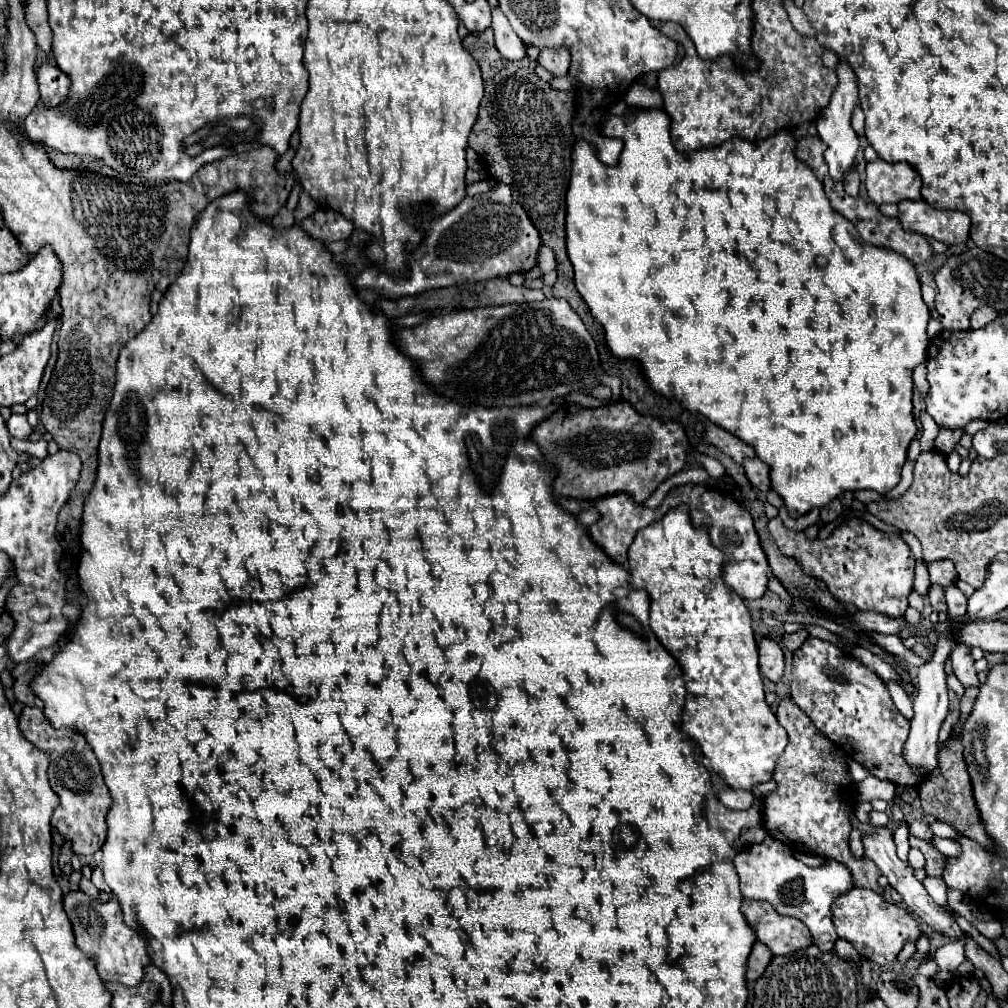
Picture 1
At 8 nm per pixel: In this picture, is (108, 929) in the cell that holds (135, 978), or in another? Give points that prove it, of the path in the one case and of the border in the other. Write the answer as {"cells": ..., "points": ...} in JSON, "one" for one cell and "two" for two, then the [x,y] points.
{"cells":"one","points":[[122,969]]}

